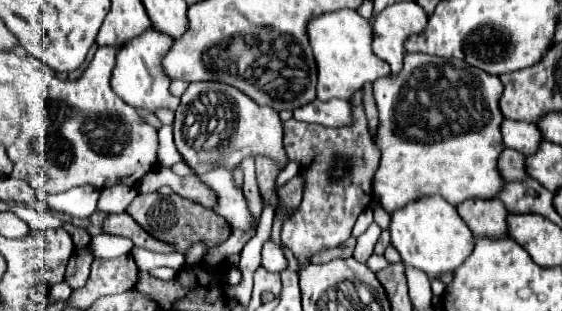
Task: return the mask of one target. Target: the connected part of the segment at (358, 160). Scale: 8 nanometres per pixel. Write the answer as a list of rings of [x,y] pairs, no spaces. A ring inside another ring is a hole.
[[[363,90],[355,92],[349,100],[353,110],[353,126],[345,128],[325,128],[319,124],[297,122],[295,118],[283,122],[283,148],[287,162],[299,164],[299,174],[303,176],[303,200],[299,208],[284,221],[281,240],[285,247],[293,250],[299,258],[301,268],[307,266],[309,256],[321,248],[333,248],[343,244],[353,230],[357,216],[371,204],[371,174],[379,164],[379,150],[373,146],[373,136],[367,128],[367,118],[363,110]],[[335,152],[343,152],[355,164],[353,172],[343,180],[333,182],[327,176],[329,166],[333,164]]]

